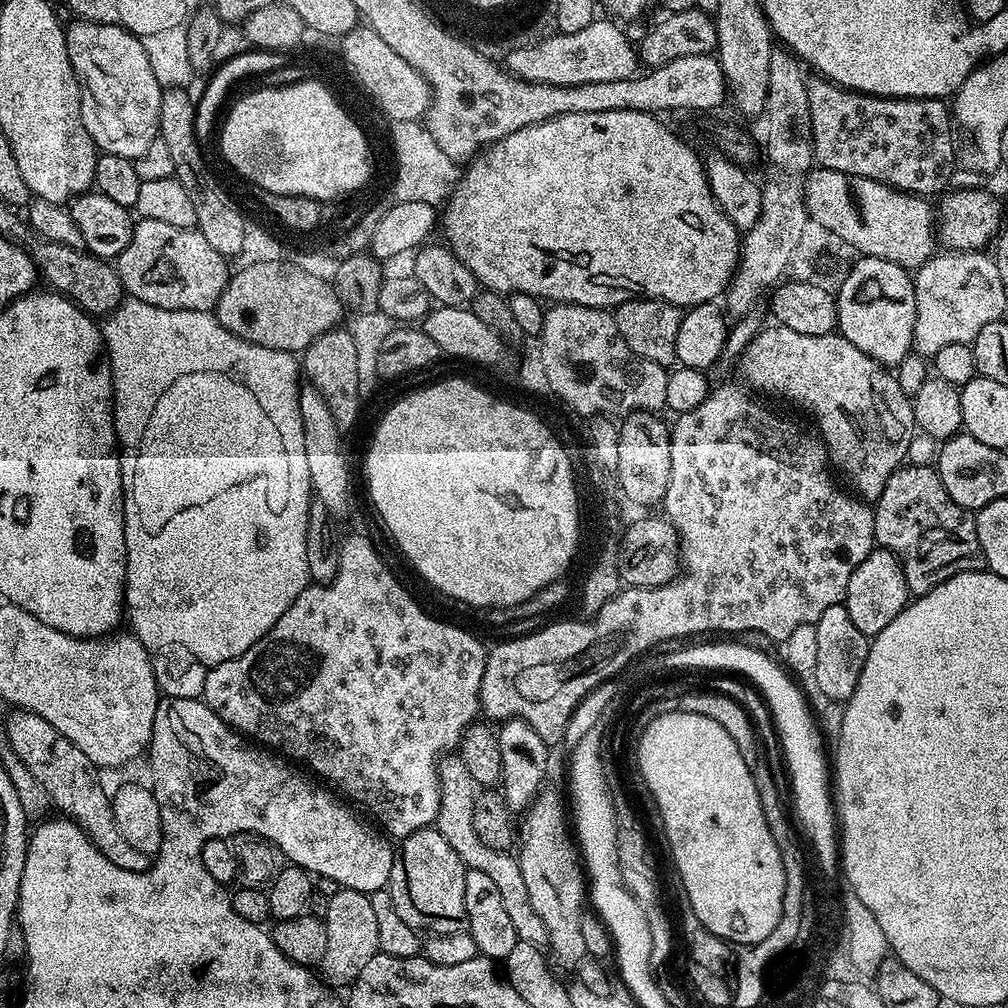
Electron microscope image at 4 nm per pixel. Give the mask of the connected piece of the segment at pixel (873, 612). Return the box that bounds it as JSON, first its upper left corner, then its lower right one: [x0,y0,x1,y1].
[843,547,910,638]

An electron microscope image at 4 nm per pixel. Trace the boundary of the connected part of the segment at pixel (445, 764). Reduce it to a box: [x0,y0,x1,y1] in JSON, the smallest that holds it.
[434,754,547,946]

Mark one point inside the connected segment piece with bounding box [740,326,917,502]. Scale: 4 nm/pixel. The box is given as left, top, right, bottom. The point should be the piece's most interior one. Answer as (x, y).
(866, 420)

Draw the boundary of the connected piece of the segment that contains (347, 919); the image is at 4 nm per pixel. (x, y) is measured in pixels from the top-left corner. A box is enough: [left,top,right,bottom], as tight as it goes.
[322,888,380,986]

